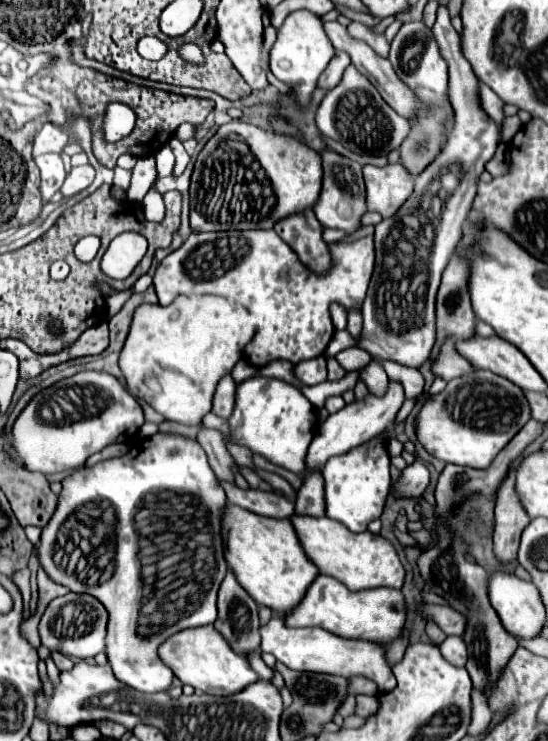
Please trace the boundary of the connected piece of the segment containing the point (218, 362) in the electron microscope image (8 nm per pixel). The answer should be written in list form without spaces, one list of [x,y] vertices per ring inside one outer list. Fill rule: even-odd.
[[[203,295],[189,301],[197,301],[197,315],[165,315],[165,307],[161,305],[141,305],[135,311],[129,337],[119,357],[119,367],[129,389],[145,399],[165,419],[183,425],[199,425],[203,415],[211,411],[211,399],[219,379],[227,375],[241,359],[243,347],[247,341],[251,341],[255,327],[251,323],[249,311],[239,303],[231,303],[229,299]]]

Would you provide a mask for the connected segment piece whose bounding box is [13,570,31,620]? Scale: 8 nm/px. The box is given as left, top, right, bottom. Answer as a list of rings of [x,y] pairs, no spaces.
[[[22,570],[17,571],[17,573],[14,573],[13,575],[13,582],[20,589],[23,598],[23,620],[29,618],[29,616],[31,615],[29,604],[31,599],[30,574],[31,573],[29,570]]]

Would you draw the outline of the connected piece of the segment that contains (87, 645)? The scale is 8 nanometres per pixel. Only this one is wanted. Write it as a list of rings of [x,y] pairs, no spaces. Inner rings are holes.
[[[67,593],[63,597],[57,597],[49,603],[45,609],[41,623],[39,623],[39,635],[41,643],[49,647],[49,651],[61,651],[65,655],[77,657],[77,659],[89,659],[97,653],[105,651],[105,635],[107,635],[107,609],[101,601],[97,601],[91,595],[79,595],[79,593]]]

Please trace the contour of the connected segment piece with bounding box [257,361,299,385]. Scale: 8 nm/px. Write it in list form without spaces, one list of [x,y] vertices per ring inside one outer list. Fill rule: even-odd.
[[[269,363],[265,369],[257,369],[257,375],[261,377],[275,377],[275,379],[283,379],[283,381],[289,381],[293,385],[299,385],[295,383],[295,377],[291,375],[291,363]]]

